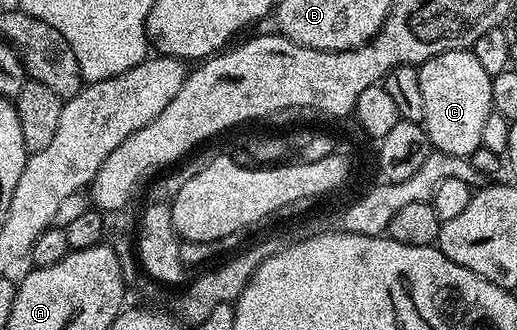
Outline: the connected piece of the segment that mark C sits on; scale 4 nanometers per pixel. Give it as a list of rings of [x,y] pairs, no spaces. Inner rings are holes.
[[[471,49],[466,50],[451,50],[450,52],[442,52],[438,56],[434,56],[430,60],[419,63],[418,69],[420,75],[418,76],[418,84],[422,88],[422,101],[424,106],[424,120],[423,128],[428,133],[428,141],[432,150],[441,150],[450,156],[462,156],[463,158],[471,158],[473,152],[480,147],[482,140],[482,128],[486,125],[486,116],[493,114],[492,108],[492,75],[487,74],[482,68],[482,64],[478,64],[478,56],[472,54]]]

